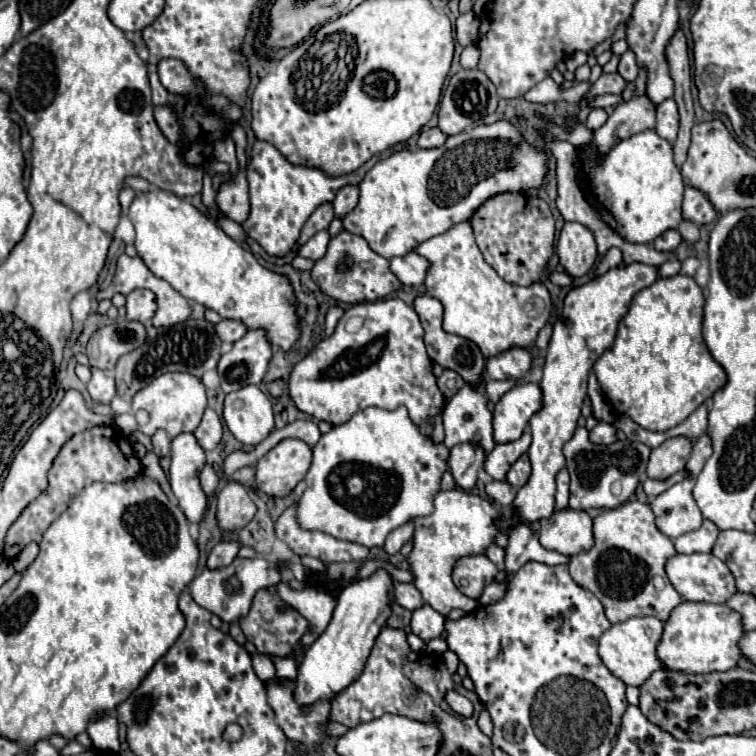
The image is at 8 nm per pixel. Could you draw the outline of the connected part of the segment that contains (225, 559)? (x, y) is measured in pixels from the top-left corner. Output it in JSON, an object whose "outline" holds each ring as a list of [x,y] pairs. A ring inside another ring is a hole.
{"outline":[[[221,540],[213,546],[209,558],[207,558],[207,568],[221,568],[221,566],[229,566],[237,552],[241,548],[239,540]]]}

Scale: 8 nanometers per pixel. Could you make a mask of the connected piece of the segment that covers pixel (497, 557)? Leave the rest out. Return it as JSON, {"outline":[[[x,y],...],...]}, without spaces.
{"outline":[[[491,544],[485,554],[487,554],[487,558],[489,558],[491,562],[495,562],[499,568],[503,566],[503,560],[505,560],[505,550],[503,550],[503,548],[499,548],[497,544]]]}

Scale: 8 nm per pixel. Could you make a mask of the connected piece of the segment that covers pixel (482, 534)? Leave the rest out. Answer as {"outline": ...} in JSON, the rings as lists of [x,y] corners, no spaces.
{"outline":[[[439,490],[433,498],[433,504],[435,504],[433,514],[413,520],[415,522],[413,550],[407,556],[409,570],[413,574],[413,586],[421,592],[423,600],[443,616],[447,616],[453,608],[471,612],[479,606],[479,602],[463,596],[455,588],[451,572],[461,556],[483,554],[485,548],[493,542],[495,534],[499,532],[499,528],[495,526],[499,510],[491,502],[465,490]]]}

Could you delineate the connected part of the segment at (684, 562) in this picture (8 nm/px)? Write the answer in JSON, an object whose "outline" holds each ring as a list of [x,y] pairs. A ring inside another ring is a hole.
{"outline":[[[675,554],[667,560],[665,564],[665,572],[669,582],[673,584],[673,588],[691,602],[711,602],[711,604],[725,604],[729,596],[733,596],[735,590],[735,580],[729,572],[729,568],[715,558],[713,554]]]}

